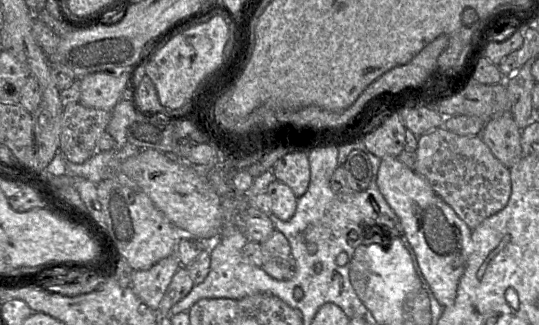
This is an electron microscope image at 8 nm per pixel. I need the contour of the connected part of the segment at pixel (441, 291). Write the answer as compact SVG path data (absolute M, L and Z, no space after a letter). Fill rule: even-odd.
M395 156L381 158L376 183L399 218L418 267L433 295L443 308L452 306L471 250L472 229L435 193L424 177Z

